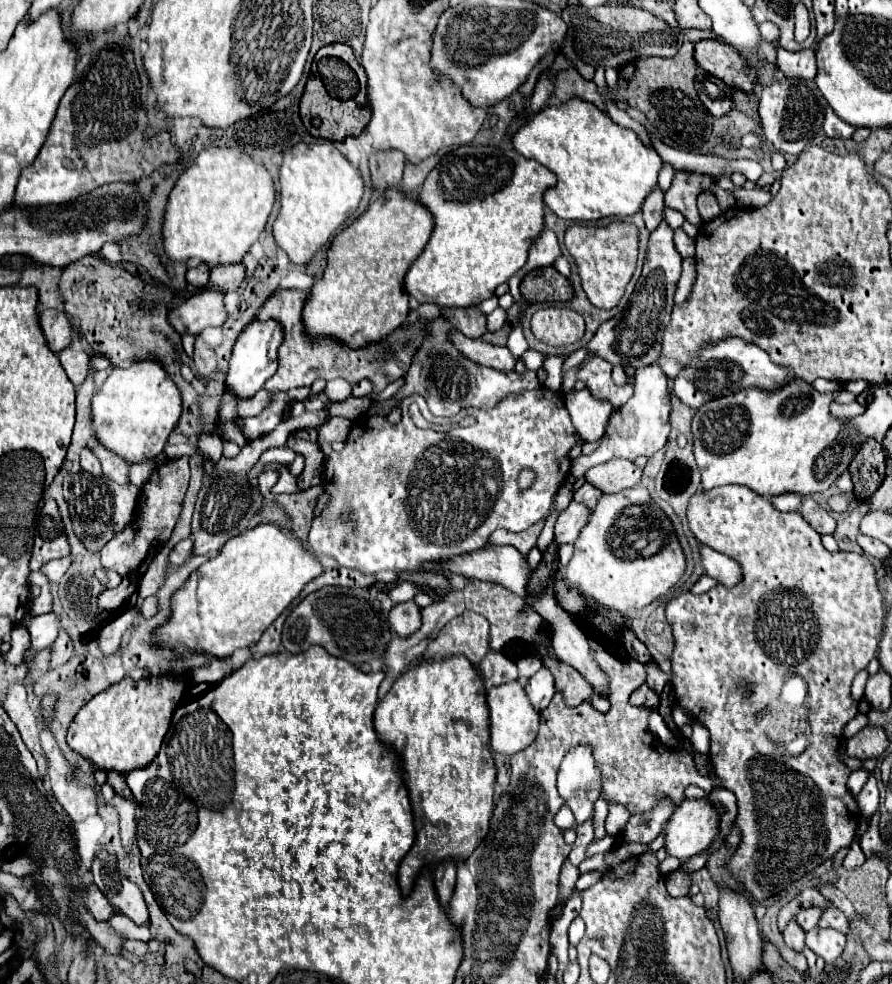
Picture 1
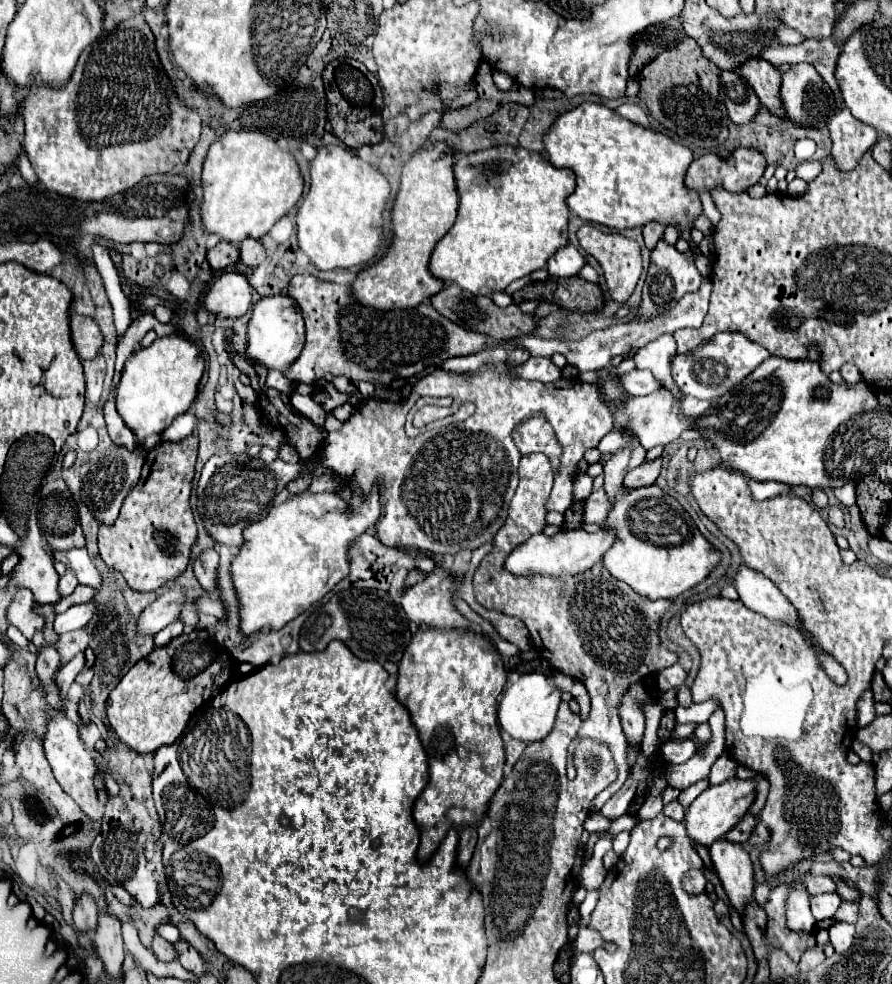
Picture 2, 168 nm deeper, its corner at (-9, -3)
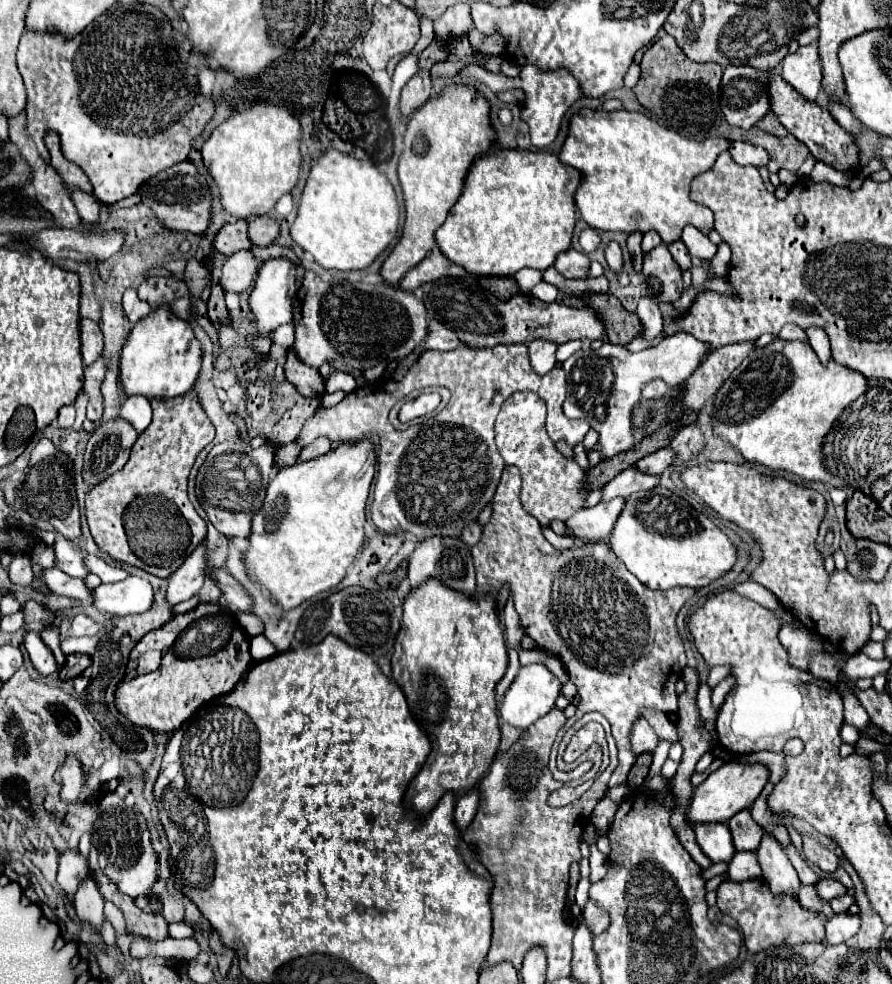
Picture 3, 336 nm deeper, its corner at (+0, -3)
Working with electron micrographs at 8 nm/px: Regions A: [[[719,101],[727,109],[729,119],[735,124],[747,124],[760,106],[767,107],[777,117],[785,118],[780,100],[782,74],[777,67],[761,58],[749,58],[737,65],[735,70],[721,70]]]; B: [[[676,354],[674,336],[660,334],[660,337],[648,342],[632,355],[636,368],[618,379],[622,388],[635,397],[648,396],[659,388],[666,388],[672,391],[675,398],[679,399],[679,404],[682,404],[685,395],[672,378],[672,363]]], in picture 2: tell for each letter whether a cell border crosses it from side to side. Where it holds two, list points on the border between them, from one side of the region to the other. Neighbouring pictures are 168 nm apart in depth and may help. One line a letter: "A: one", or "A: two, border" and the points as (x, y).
A: two, border (735, 69), (747, 82), (761, 105)
B: two, border (635, 369), (649, 370), (661, 387)

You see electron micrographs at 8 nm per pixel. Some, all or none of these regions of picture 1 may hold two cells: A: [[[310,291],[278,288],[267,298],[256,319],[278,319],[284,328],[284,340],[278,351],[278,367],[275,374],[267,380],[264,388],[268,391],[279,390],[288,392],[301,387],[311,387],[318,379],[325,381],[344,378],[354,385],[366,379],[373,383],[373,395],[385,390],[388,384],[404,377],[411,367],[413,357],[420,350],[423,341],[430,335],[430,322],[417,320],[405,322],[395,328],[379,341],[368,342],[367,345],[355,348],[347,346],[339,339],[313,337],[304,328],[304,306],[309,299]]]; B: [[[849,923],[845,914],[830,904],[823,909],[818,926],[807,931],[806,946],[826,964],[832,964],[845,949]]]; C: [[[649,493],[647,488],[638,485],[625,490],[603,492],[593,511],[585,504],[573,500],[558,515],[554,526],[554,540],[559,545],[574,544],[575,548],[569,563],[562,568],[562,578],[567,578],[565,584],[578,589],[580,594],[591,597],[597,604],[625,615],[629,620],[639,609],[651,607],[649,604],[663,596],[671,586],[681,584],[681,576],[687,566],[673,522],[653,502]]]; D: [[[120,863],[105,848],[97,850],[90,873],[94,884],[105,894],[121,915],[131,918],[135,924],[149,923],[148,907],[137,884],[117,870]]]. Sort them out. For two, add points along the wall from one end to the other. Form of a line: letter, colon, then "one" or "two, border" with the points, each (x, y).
A: one
B: two, border (818, 927), (833, 928), (845, 933)
C: two, border (592, 511), (583, 527), (574, 543)
D: one

